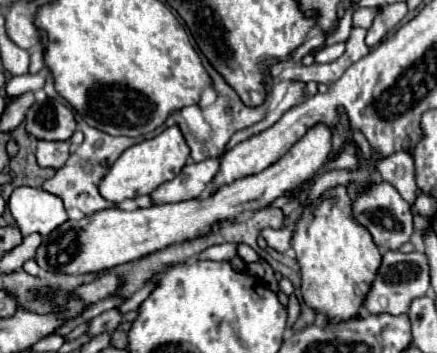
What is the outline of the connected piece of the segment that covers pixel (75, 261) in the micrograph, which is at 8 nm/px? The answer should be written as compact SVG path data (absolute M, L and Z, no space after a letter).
M315 124L277 164L271 164L269 168L265 168L265 172L259 172L257 176L247 176L245 180L237 180L237 184L229 184L229 188L221 188L217 196L209 196L205 202L185 200L177 204L139 208L133 212L109 208L87 216L83 222L67 220L43 238L41 246L37 248L35 262L43 270L59 274L99 274L103 270L135 262L175 242L193 240L201 234L207 234L221 220L229 220L241 212L257 212L267 208L275 198L311 178L327 162L331 150L333 130L325 124Z

